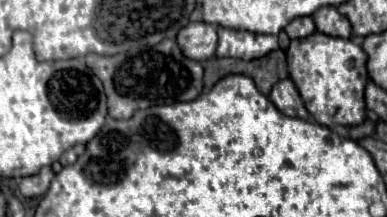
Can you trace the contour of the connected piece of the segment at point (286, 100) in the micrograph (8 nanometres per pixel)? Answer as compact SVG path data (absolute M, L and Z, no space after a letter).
M290 79L278 81L270 93L272 103L288 117L300 117L300 119L308 119L308 111L300 99L300 93L296 91L294 83Z

